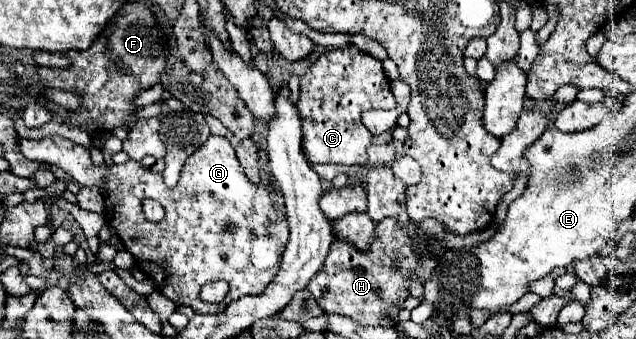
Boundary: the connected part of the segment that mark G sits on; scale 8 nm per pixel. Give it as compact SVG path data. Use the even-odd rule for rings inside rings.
M47 136L43 140L19 140L23 154L31 160L55 164L63 168L71 178L75 178L81 186L97 186L105 198L105 218L117 230L117 236L125 244L125 248L133 254L135 264L157 284L159 292L171 298L175 304L191 306L199 314L215 314L221 312L231 300L237 300L245 294L261 294L265 286L275 278L279 270L281 256L287 246L287 218L283 212L283 198L279 188L271 190L259 188L251 184L239 166L233 146L223 136L209 136L203 146L199 146L187 160L181 172L181 178L175 188L167 188L163 184L161 174L153 174L145 170L139 162L129 160L121 166L93 166L89 150L81 144L75 144L61 136ZM153 198L165 208L165 218L161 222L149 222L143 216L141 200ZM211 280L225 280L229 284L229 292L219 306L211 306L209 302L199 300L201 286Z

